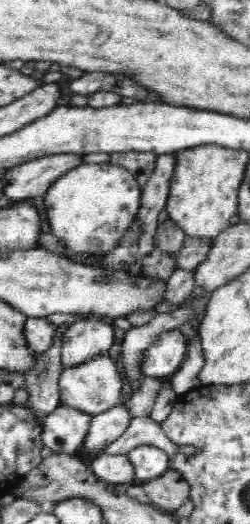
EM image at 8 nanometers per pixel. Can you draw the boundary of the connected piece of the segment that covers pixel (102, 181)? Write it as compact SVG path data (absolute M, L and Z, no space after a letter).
M110 162L82 163L78 166L62 176L45 194L45 215L51 235L63 241L67 249L79 258L86 258L89 253L95 255L95 253L112 252L136 219L142 198L140 183L137 183L127 169Z

